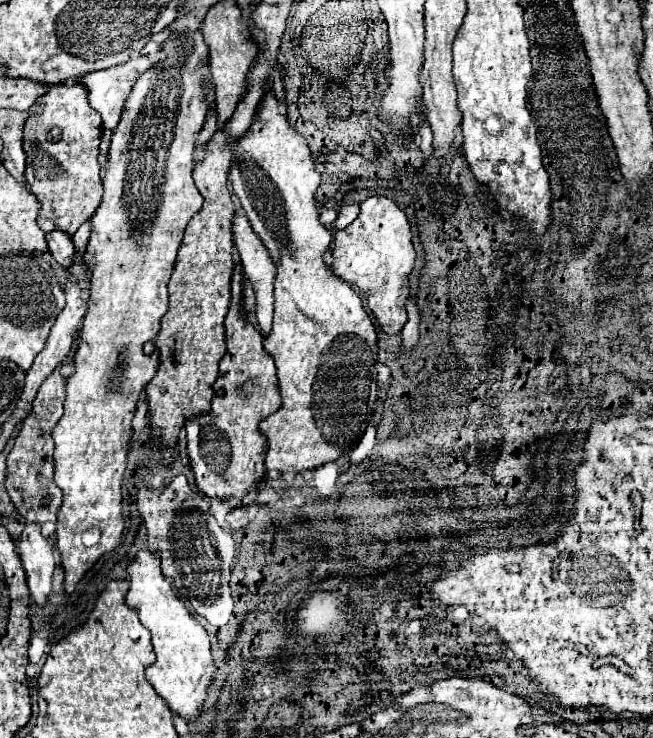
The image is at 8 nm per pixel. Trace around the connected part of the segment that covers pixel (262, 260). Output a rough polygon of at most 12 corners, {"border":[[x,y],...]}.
{"border":[[234,215],[234,245],[256,293],[262,335],[272,327],[276,267],[248,217]]}

